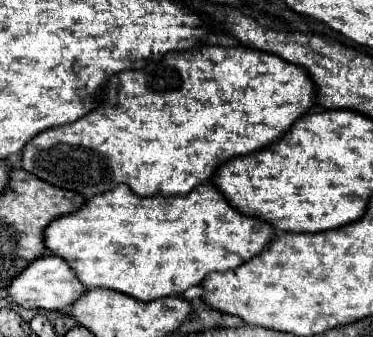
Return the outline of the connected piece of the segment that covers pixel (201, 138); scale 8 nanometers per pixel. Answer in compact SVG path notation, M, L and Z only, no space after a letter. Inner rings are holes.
M200 46L188 52L172 52L168 54L164 60L160 62L152 62L146 64L140 70L124 70L118 76L112 76L112 80L108 82L108 88L102 94L102 102L94 112L86 114L84 118L72 122L72 124L64 124L58 128L50 128L44 130L42 134L34 136L22 152L22 168L36 174L38 178L58 186L58 188L68 188L74 192L80 192L86 198L92 198L96 194L108 192L118 184L128 184L138 196L184 196L188 192L192 192L192 188L196 188L198 184L210 182L218 170L220 164L238 158L238 156L248 156L260 148L266 148L268 144L274 144L276 140L280 140L288 128L306 112L310 110L316 100L314 100L316 88L308 76L308 72L304 72L304 68L300 68L298 64L288 64L286 60L280 60L280 56L272 56L270 52L256 52L254 48L244 48L244 46Z

